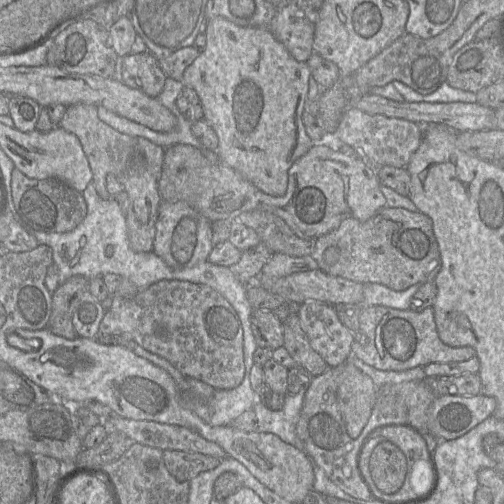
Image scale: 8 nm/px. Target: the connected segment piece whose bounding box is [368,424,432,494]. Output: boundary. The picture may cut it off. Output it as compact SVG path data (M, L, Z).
M387 425L376 428L368 437L384 437L382 441L390 441L397 445L404 453L407 460L407 475L402 488L396 493L406 491L413 492L410 478L413 465L417 461L432 463L432 454L428 449L425 437L410 425Z

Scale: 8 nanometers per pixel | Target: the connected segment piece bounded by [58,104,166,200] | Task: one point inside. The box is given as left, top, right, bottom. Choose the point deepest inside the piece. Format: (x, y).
(108, 151)

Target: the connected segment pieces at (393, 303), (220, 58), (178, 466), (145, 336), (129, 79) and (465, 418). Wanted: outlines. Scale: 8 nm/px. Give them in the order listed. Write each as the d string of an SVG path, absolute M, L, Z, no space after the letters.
M364 284L362 306L385 306L398 310L407 310L411 308L411 299L421 285L415 284L403 291L395 291L382 284Z
M218 16L206 21L205 35L205 48L186 68L182 82L198 95L203 106L203 119L218 137L219 161L236 170L264 193L283 196L287 191L289 169L314 144L302 121L306 102L309 101L310 68L306 62L295 60L284 45L262 27L239 26Z
M164 450L163 460L167 470L178 481L191 481L199 473L213 470L221 459L195 452Z
M161 280L132 298L113 296L99 335L127 334L138 345L168 360L184 376L218 389L233 389L245 376L243 326L238 313L219 292L205 284Z
M149 52L128 54L123 57L122 82L129 88L157 98L162 92L167 76L157 58Z
M484 394L442 395L428 409L428 430L439 440L453 440L492 416L495 409L495 398Z

